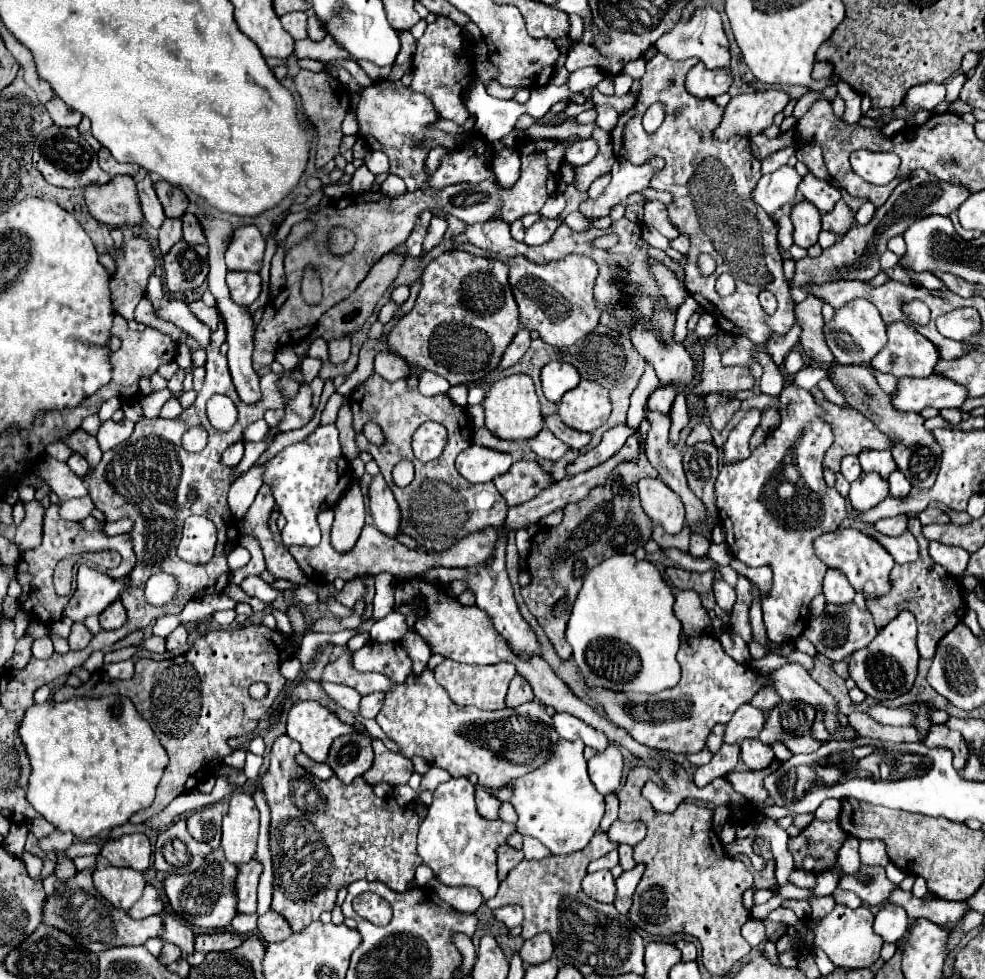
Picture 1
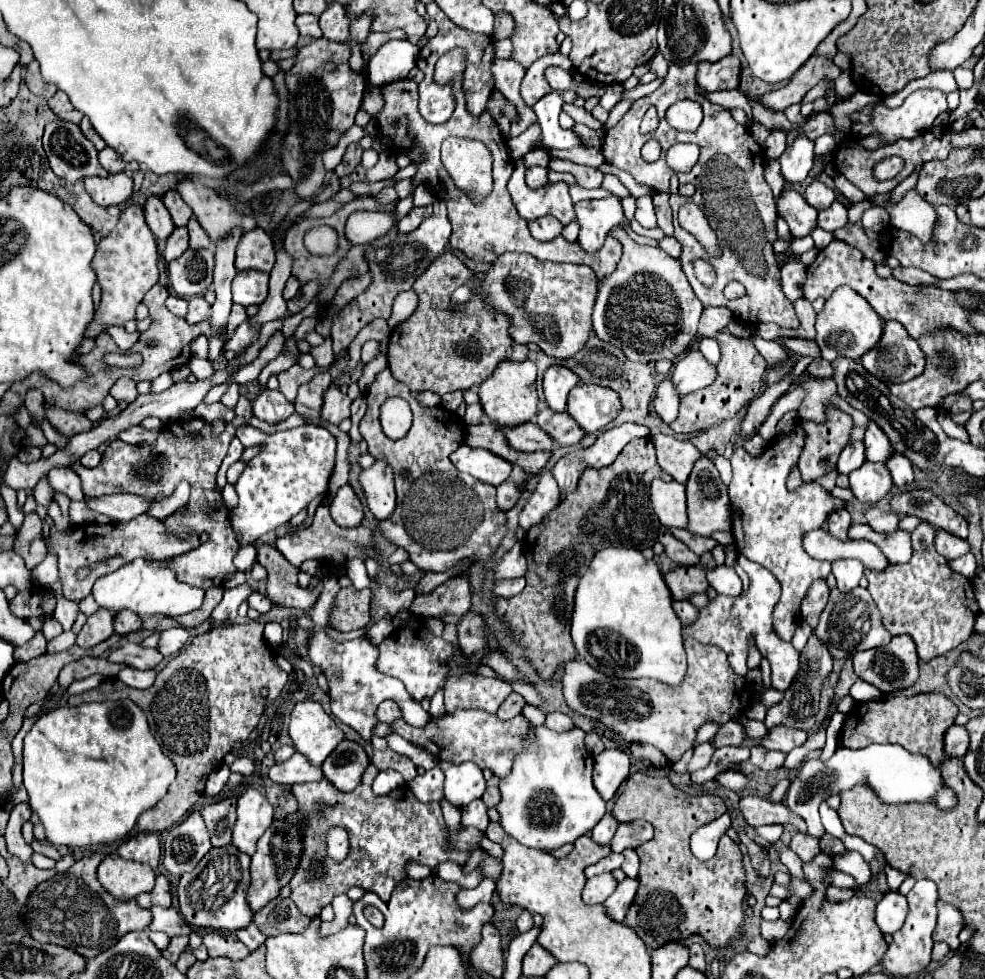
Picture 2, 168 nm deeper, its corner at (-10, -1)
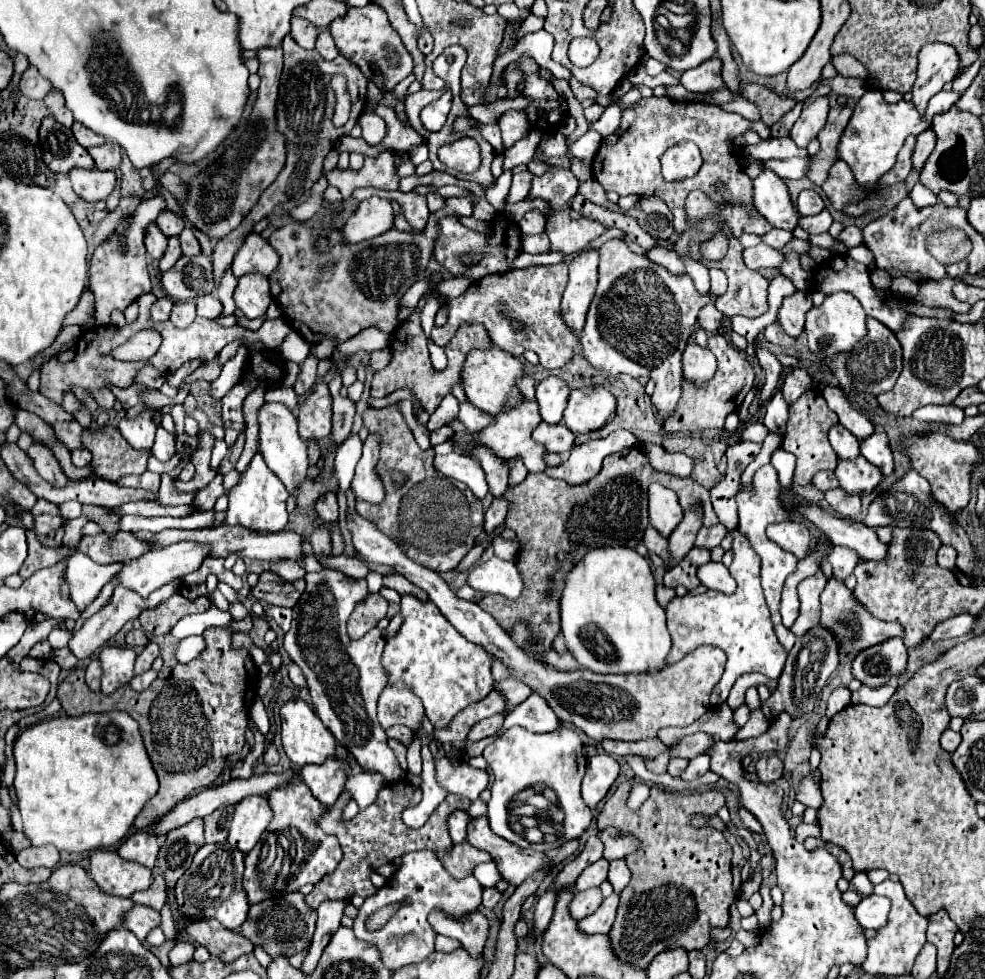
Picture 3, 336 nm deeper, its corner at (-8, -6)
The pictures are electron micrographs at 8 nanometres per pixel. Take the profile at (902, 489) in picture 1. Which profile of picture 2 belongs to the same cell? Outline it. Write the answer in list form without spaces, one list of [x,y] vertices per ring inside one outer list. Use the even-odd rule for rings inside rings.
[[[895,453],[893,455],[893,461],[889,461],[887,469],[891,471],[891,477],[893,477],[893,483],[897,487],[909,487],[913,481],[915,481],[915,475],[913,475],[913,465],[907,457]]]

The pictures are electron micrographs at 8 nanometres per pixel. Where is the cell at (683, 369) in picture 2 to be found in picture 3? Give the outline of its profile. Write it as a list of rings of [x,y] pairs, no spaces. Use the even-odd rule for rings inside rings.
[[[687,344],[683,352],[683,374],[695,384],[705,384],[717,368],[717,360],[709,348],[699,344]]]

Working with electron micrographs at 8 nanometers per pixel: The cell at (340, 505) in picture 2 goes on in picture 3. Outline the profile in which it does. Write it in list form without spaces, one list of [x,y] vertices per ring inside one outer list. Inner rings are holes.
[[[325,494],[317,500],[315,510],[319,514],[319,518],[327,524],[337,522],[339,520],[339,506],[337,506],[337,496],[335,494]]]

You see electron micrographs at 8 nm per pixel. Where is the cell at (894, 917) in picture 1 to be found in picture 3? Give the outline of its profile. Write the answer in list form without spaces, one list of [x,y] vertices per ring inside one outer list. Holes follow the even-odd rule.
[[[865,896],[857,906],[855,906],[855,918],[863,928],[873,928],[879,930],[883,922],[887,922],[887,910],[891,908],[891,902],[883,896]]]

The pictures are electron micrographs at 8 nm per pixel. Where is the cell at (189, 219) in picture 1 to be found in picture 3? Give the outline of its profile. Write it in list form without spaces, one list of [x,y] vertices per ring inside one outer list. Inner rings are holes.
[[[185,228],[181,234],[179,234],[179,242],[181,242],[181,252],[183,252],[183,256],[197,256],[197,254],[201,254],[201,250],[199,250],[199,242],[197,242],[197,238],[195,238],[195,234],[189,230],[189,228]]]

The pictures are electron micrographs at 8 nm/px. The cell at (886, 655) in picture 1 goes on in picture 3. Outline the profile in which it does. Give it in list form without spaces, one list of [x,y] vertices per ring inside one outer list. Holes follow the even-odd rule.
[[[889,638],[889,640],[881,642],[879,646],[871,646],[863,652],[859,652],[857,658],[853,660],[853,676],[873,688],[885,684],[891,676],[901,676],[905,672],[905,668],[907,668],[907,648],[901,638]]]

